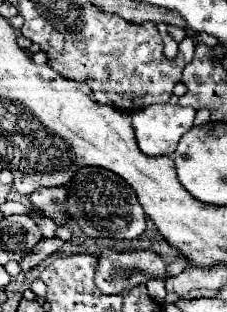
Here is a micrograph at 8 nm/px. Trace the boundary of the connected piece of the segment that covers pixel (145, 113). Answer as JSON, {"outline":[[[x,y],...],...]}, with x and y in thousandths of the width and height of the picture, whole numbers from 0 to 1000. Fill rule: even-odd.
{"outline":[[[656,337],[577,362],[612,478],[639,497],[762,497],[789,446],[850,407],[859,349],[789,337]]]}

